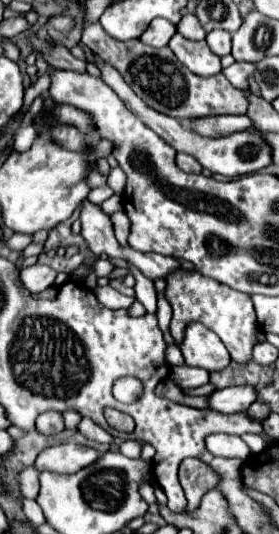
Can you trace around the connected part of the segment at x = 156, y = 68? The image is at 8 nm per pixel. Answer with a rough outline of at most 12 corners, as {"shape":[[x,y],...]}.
{"shape":[[81,38],[153,110],[177,120],[245,114],[223,74],[179,64],[169,46]]}

